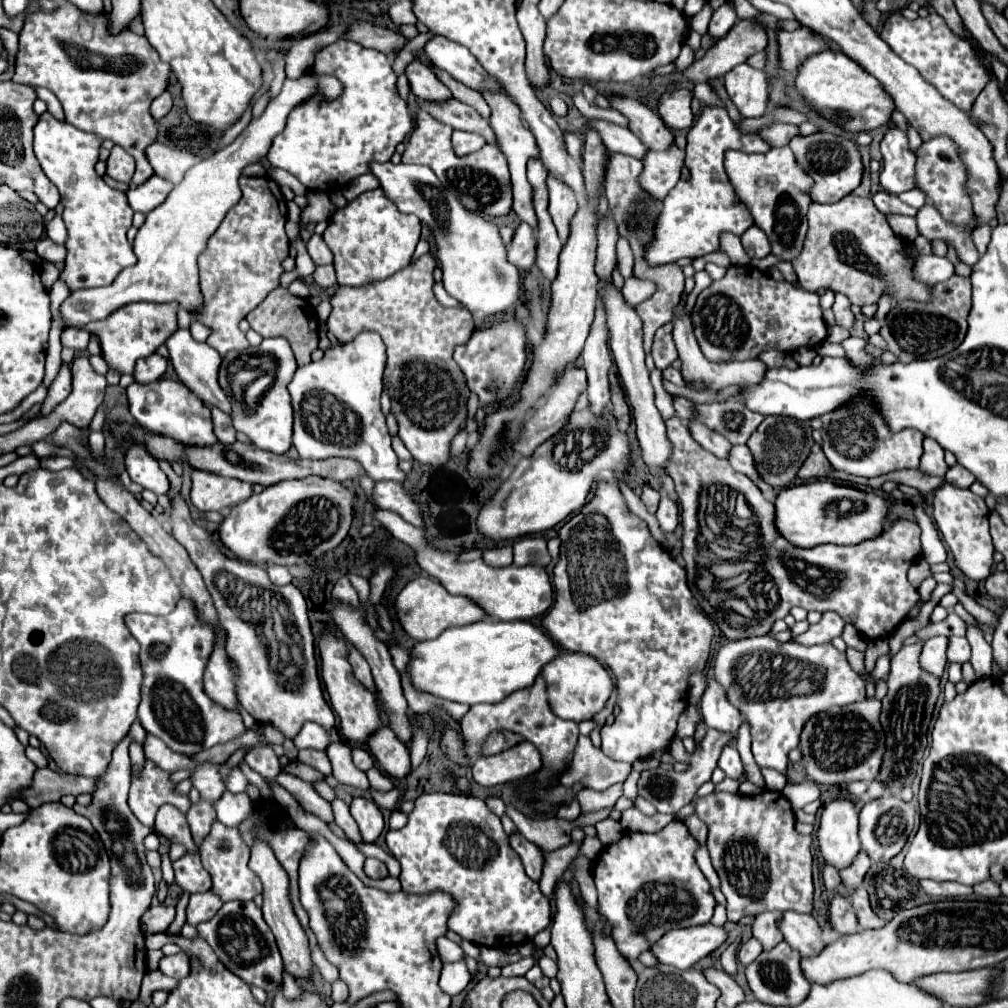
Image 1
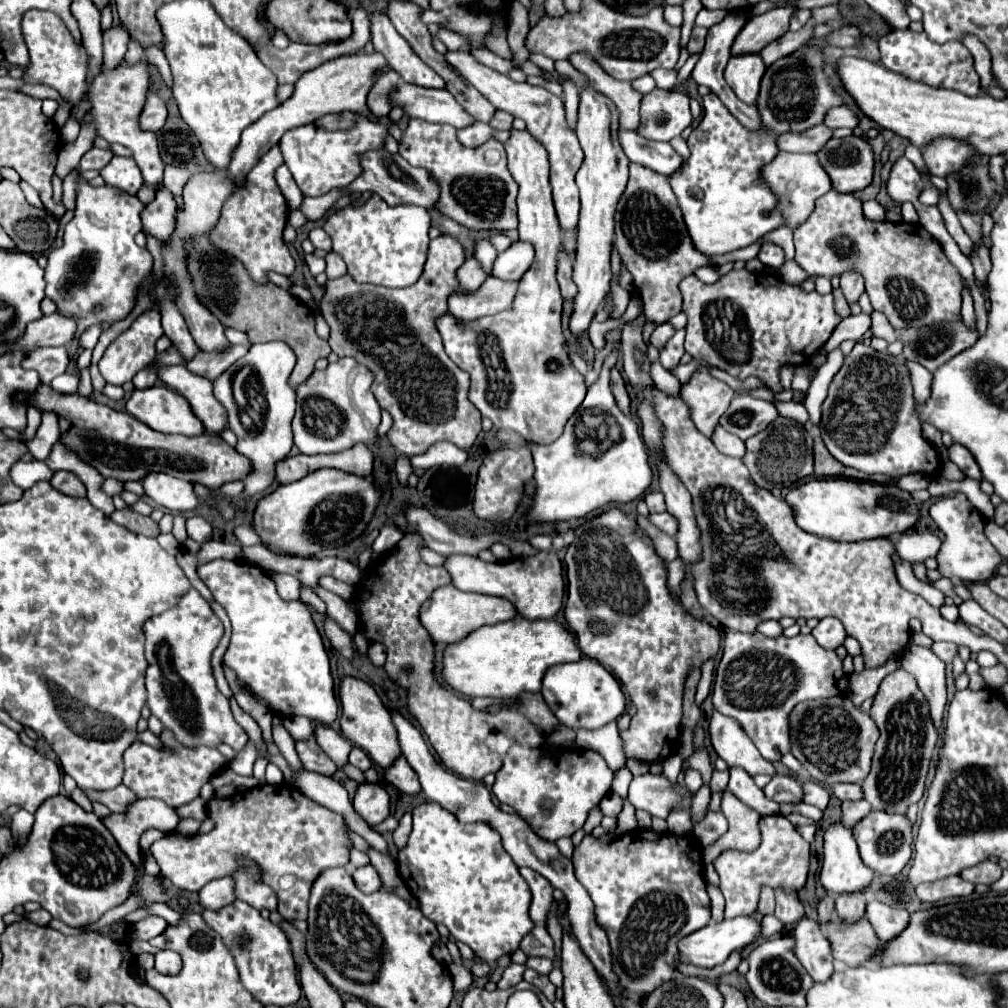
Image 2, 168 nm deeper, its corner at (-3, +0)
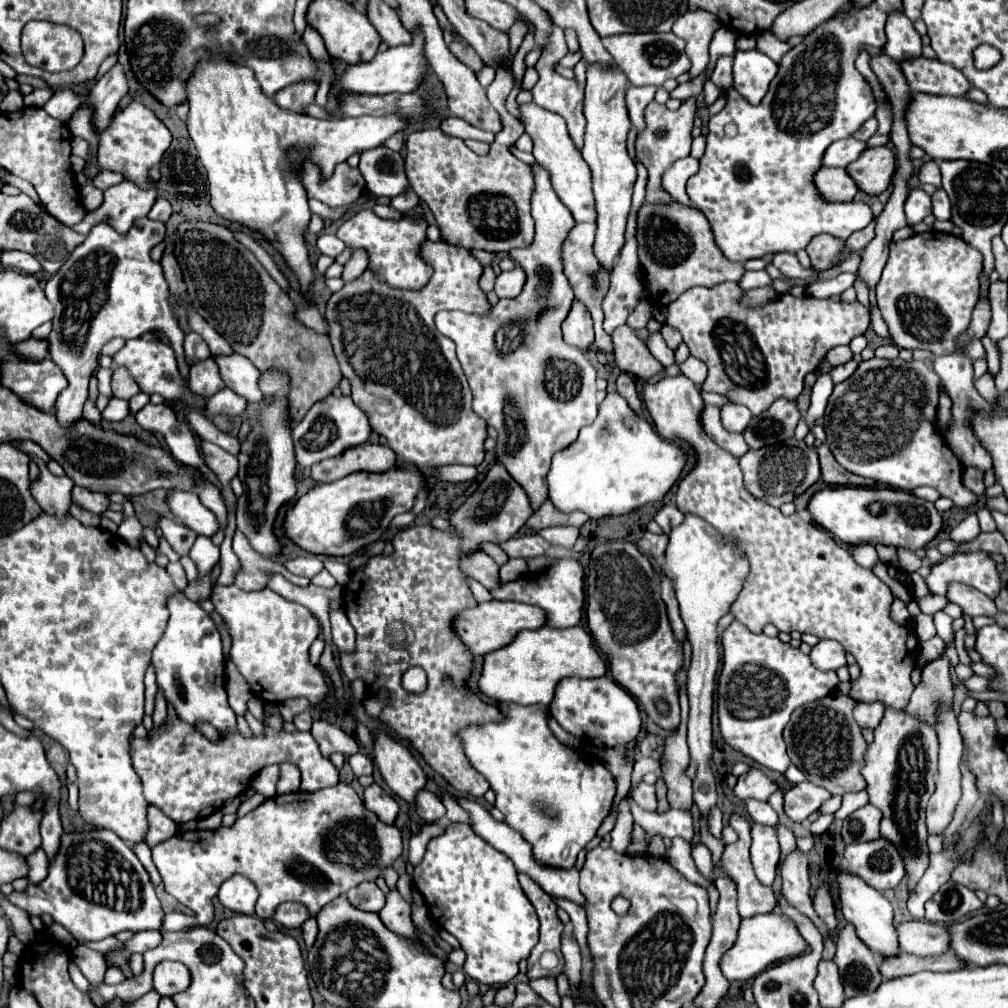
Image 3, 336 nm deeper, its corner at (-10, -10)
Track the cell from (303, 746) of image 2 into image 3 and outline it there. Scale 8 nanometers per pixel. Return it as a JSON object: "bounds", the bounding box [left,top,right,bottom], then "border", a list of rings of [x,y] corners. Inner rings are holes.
{"bounds":[130,710,338,822],"border":[[[168,710],[168,718],[168,724],[150,730],[148,740],[132,738],[130,752],[134,770],[144,786],[144,798],[176,822],[210,816],[226,798],[242,794],[252,784],[252,778],[270,764],[294,762],[302,772],[300,790],[304,792],[316,792],[338,784],[336,766],[320,754],[310,732],[276,732],[266,726],[264,738],[242,738],[240,734],[234,734],[222,738],[220,744],[212,744],[196,728],[182,724],[172,710]]]}

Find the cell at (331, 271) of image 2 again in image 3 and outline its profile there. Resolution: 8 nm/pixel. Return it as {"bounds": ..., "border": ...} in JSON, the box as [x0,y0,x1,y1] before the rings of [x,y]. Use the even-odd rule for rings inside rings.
{"bounds":[342,250,368,284],"border":[[[360,250],[354,252],[352,258],[344,264],[344,272],[342,272],[342,280],[344,280],[344,284],[348,284],[348,282],[356,280],[360,274],[364,274],[366,264],[368,264],[368,256],[366,256],[366,252],[364,252],[364,250],[362,250],[362,252],[360,252]]]}

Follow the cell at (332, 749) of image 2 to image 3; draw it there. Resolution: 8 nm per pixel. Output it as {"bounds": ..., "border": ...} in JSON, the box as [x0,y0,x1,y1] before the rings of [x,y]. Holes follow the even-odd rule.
{"bounds":[312,720,360,758],"border":[[[316,720],[312,724],[312,736],[318,742],[320,752],[326,758],[330,758],[334,752],[340,752],[344,756],[352,756],[352,754],[356,754],[360,750],[358,742],[352,736],[342,732],[340,726],[330,724],[326,720]]]}

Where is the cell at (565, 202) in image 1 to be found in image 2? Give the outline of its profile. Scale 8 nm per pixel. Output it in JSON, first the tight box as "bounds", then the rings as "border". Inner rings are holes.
{"bounds":[445,50,583,230],"border":[[[467,50],[461,52],[447,52],[445,56],[451,66],[469,82],[473,84],[495,108],[505,110],[509,114],[513,114],[515,118],[525,120],[527,124],[527,132],[545,146],[547,154],[549,154],[549,162],[551,162],[551,188],[553,188],[553,202],[555,202],[555,210],[561,222],[563,230],[571,230],[577,226],[579,222],[579,190],[575,184],[575,174],[583,164],[583,150],[579,146],[579,140],[575,136],[575,132],[567,126],[565,120],[565,108],[563,108],[563,100],[551,92],[547,92],[545,88],[539,86],[529,86],[527,82],[517,84],[513,82],[507,74],[501,74],[493,68],[487,68],[483,64],[479,64]]]}

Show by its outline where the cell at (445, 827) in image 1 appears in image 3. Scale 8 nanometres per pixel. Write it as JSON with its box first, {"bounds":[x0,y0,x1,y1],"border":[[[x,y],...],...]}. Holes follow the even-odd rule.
{"bounds":[414,822,538,986],"border":[[[450,822],[440,836],[430,838],[422,862],[414,868],[414,888],[424,896],[434,922],[460,942],[460,948],[466,952],[464,972],[476,982],[488,986],[508,984],[518,974],[518,962],[524,960],[538,942],[538,916],[532,902],[520,892],[512,860],[476,836],[468,824]]]}

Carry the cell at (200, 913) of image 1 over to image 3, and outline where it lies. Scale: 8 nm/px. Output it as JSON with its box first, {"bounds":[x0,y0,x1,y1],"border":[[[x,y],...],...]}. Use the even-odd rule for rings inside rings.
{"bounds":[218,874,258,914],"border":[[[240,874],[228,878],[218,890],[220,904],[238,914],[254,914],[256,898],[258,898],[258,892],[254,884],[248,884],[248,878]]]}

